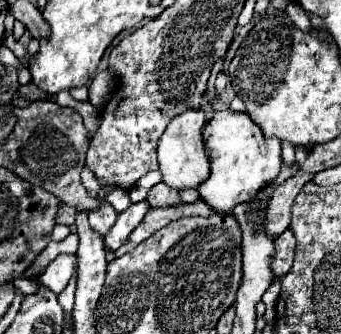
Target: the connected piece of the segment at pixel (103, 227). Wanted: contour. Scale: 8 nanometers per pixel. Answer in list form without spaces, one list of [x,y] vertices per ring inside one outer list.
[[[103,200],[101,210],[89,214],[89,224],[91,224],[93,232],[97,232],[101,238],[105,238],[105,236],[109,234],[111,226],[115,224],[115,220],[117,220],[117,212],[115,212],[113,206],[111,206],[109,202],[105,202],[105,200]]]

